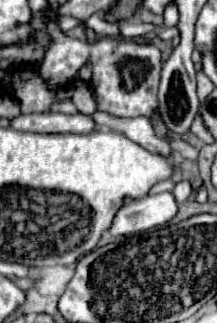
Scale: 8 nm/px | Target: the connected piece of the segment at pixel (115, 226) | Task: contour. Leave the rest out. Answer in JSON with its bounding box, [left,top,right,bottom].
[108,192,178,236]

